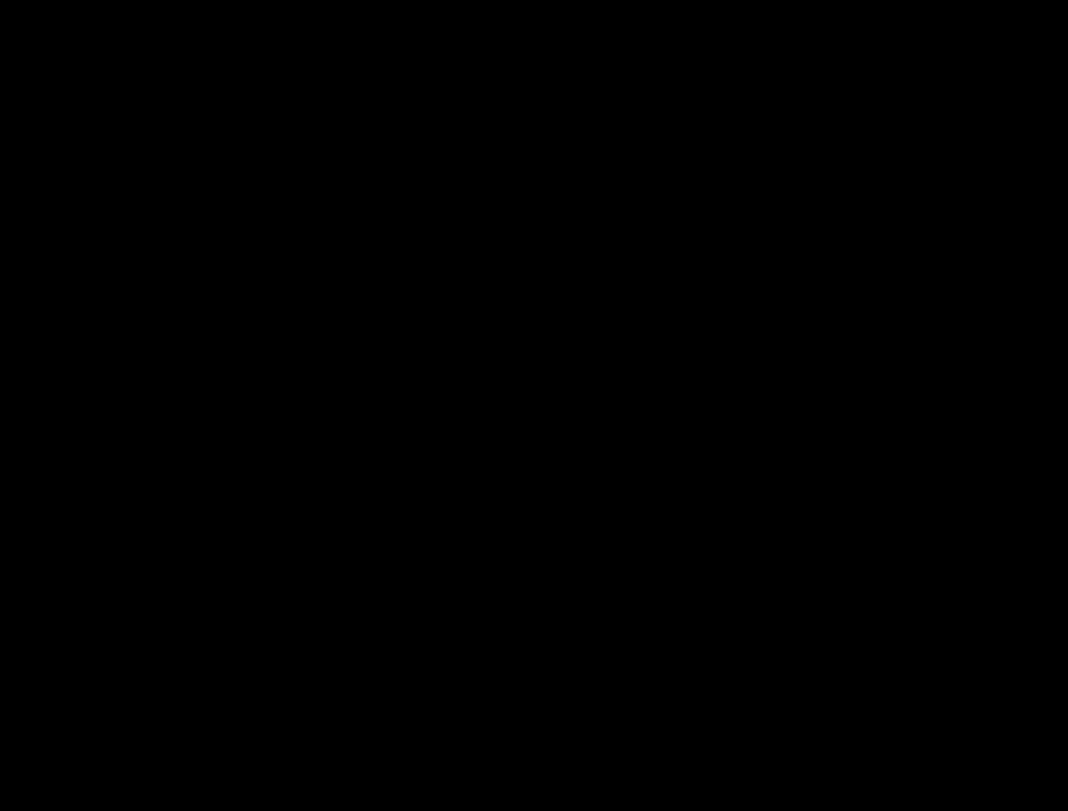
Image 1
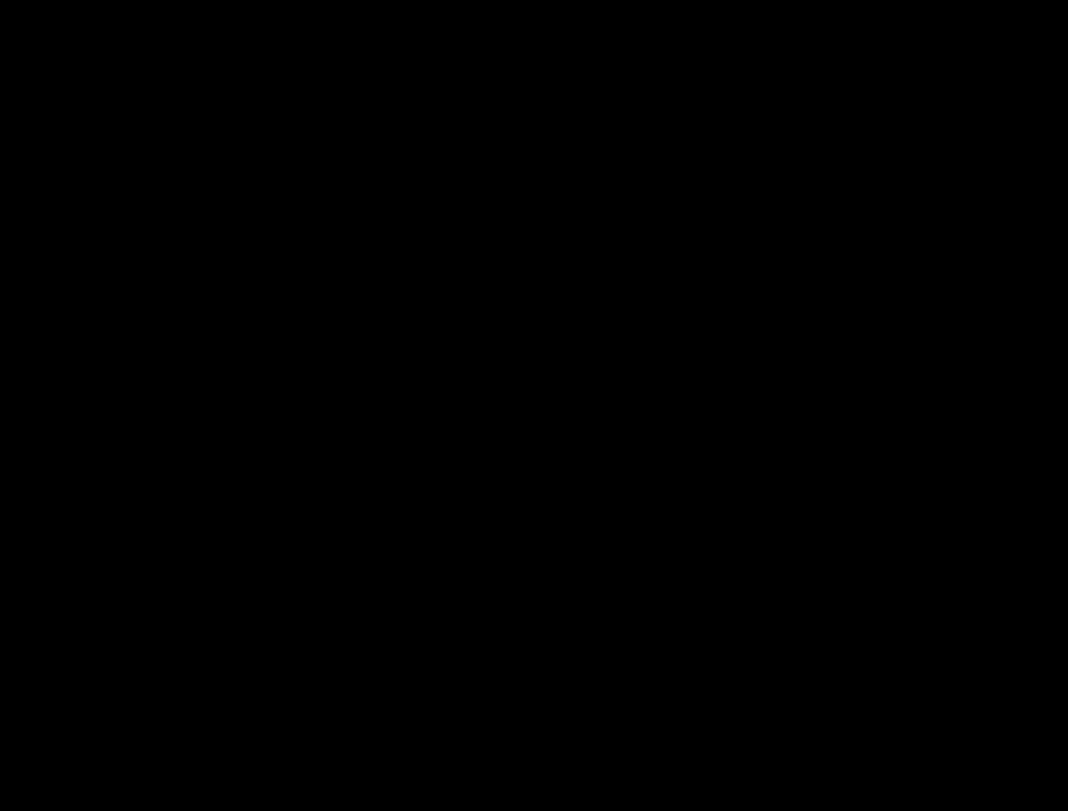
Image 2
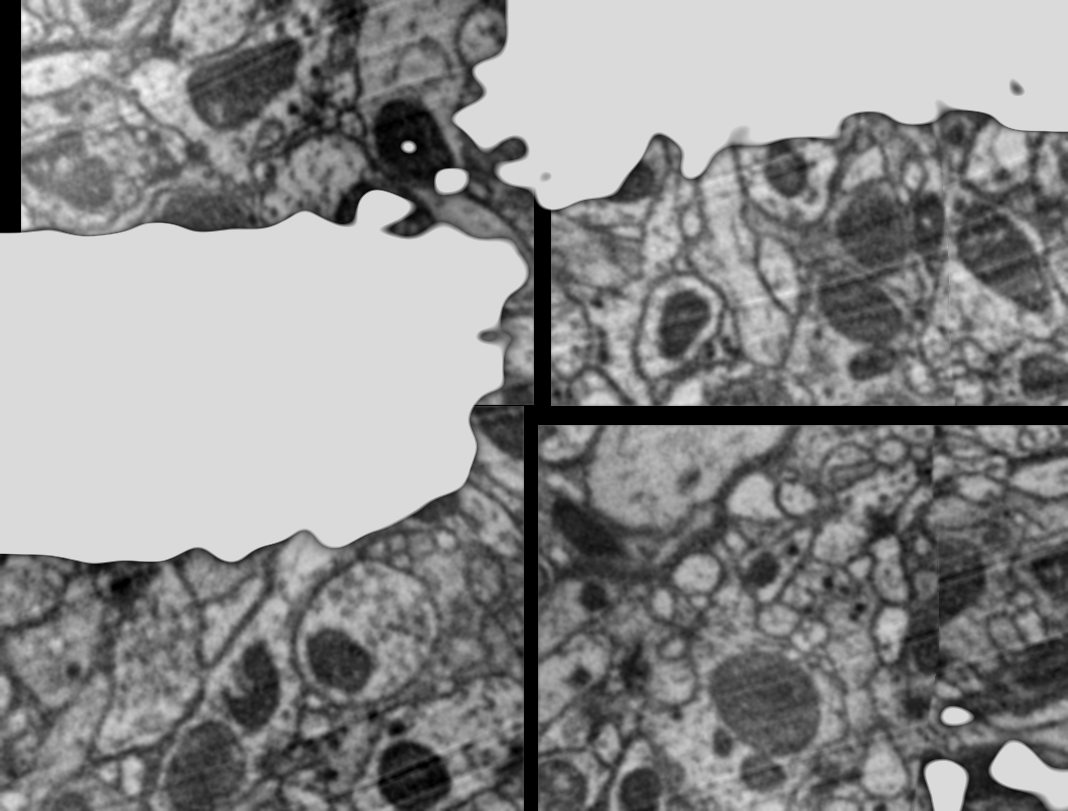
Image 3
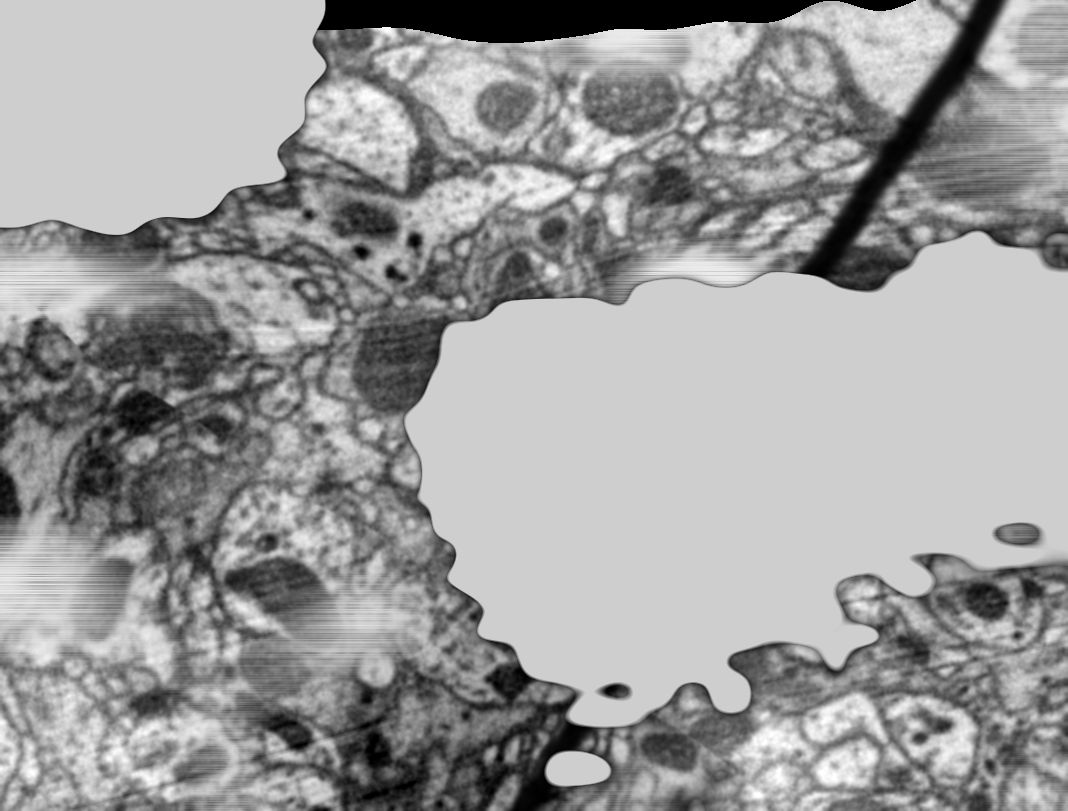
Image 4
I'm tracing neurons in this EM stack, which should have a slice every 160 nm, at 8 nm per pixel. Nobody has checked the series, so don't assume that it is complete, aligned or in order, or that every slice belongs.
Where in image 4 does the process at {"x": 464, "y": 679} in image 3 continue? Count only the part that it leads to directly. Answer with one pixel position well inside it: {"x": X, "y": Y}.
{"x": 56, "y": 789}

